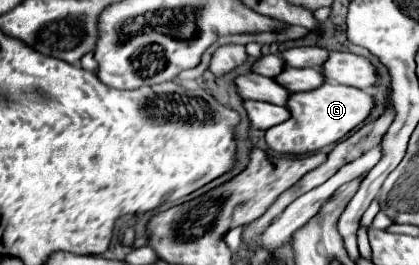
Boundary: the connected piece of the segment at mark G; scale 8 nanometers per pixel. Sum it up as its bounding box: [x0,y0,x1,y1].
[265,83,375,155]

